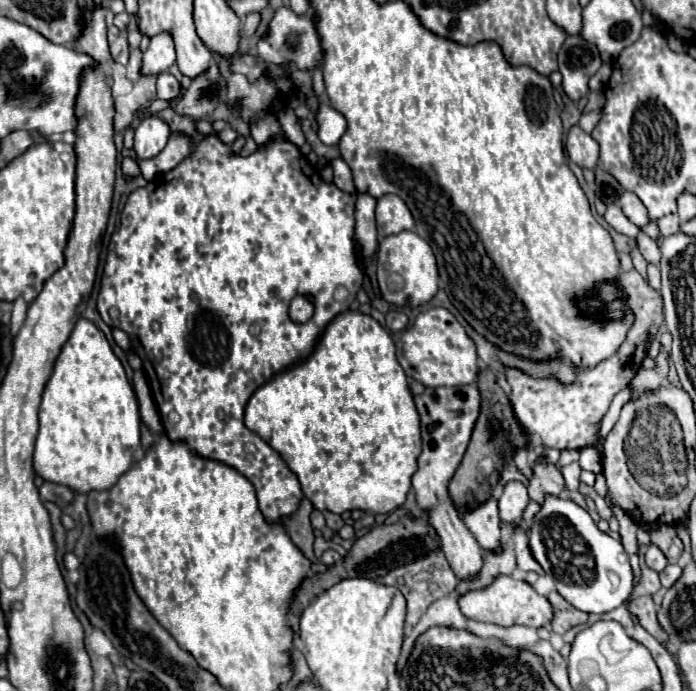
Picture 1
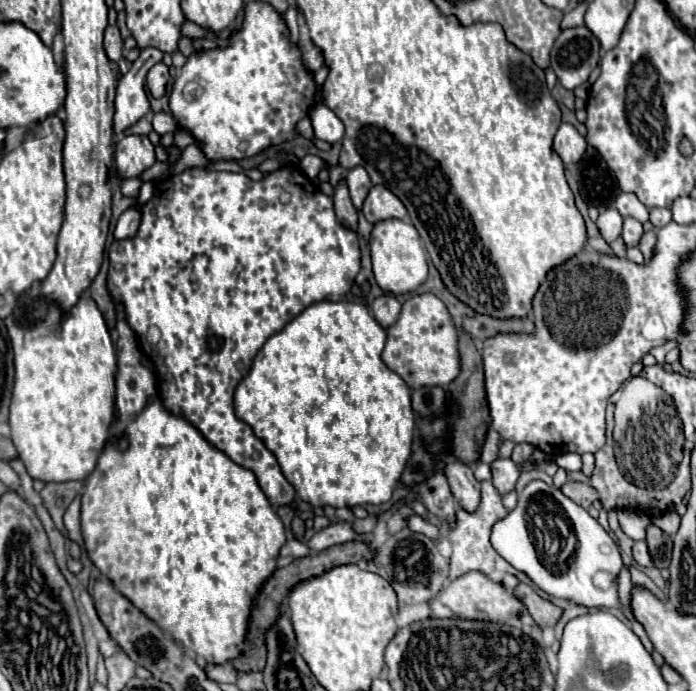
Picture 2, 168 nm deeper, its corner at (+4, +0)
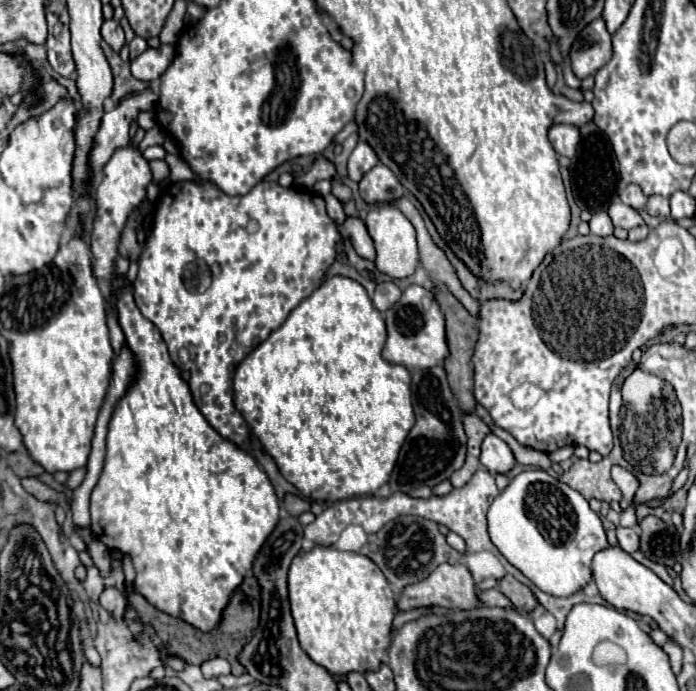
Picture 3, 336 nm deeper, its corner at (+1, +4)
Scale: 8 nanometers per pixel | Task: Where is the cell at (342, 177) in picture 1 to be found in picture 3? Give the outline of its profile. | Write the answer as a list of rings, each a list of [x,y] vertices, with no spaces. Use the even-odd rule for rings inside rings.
[[[351,215],[345,217],[345,221],[343,221],[343,225],[341,225],[339,229],[341,229],[343,237],[347,237],[347,239],[353,243],[355,251],[357,251],[361,257],[365,257],[365,259],[369,259],[369,261],[375,259],[375,247],[373,247],[373,243],[371,243],[371,237],[369,237],[369,233],[367,233],[365,223],[363,223],[359,217],[351,217]]]

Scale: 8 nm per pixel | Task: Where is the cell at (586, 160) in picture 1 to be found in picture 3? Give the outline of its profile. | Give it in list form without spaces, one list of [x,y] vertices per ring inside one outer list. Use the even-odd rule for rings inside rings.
[[[559,123],[549,129],[549,141],[555,147],[557,155],[573,159],[577,153],[577,147],[579,147],[579,139],[581,139],[581,135],[575,125]]]

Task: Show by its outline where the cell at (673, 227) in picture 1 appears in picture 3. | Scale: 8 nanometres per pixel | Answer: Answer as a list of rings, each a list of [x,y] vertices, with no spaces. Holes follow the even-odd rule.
[[[651,195],[647,201],[647,213],[655,215],[655,217],[669,217],[669,199]]]

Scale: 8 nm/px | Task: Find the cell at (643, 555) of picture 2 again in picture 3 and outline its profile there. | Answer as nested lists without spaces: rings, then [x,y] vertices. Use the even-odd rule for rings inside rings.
[[[617,527],[617,539],[619,539],[619,545],[621,545],[627,553],[639,551],[639,533],[637,533],[637,529]]]

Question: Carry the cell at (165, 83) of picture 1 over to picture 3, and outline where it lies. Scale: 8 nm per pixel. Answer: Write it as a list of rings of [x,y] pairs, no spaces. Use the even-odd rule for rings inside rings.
[[[161,45],[159,49],[147,49],[137,59],[133,59],[131,73],[141,81],[157,81],[167,71],[173,57],[175,57],[173,45]]]

